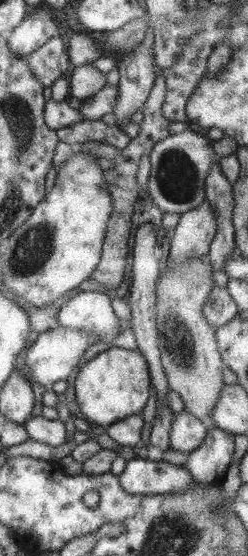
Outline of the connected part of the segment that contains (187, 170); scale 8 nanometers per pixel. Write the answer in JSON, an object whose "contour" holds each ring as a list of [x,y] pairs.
{"contour":[[[182,131],[170,134],[164,140],[154,144],[148,155],[150,173],[147,179],[147,192],[152,203],[164,214],[182,214],[202,204],[204,199],[204,181],[212,164],[218,161],[210,143],[199,133]]]}

